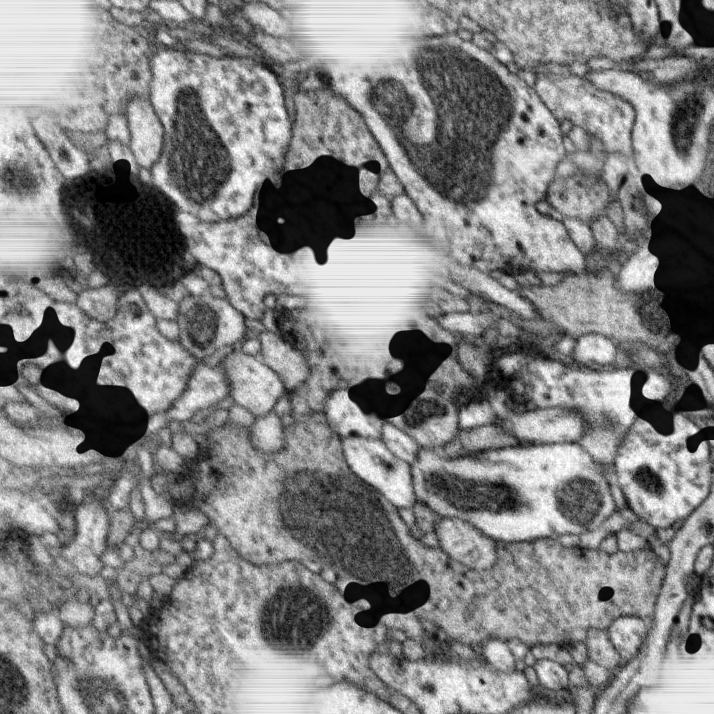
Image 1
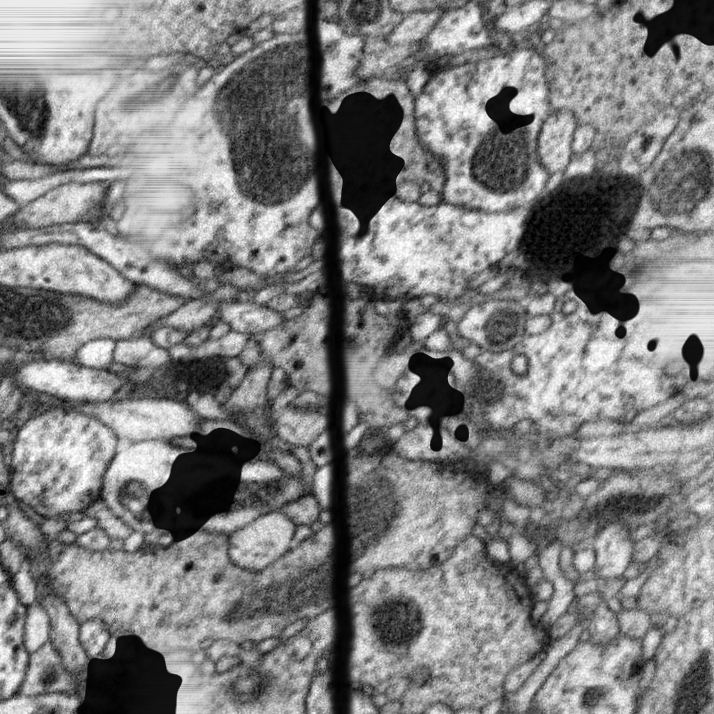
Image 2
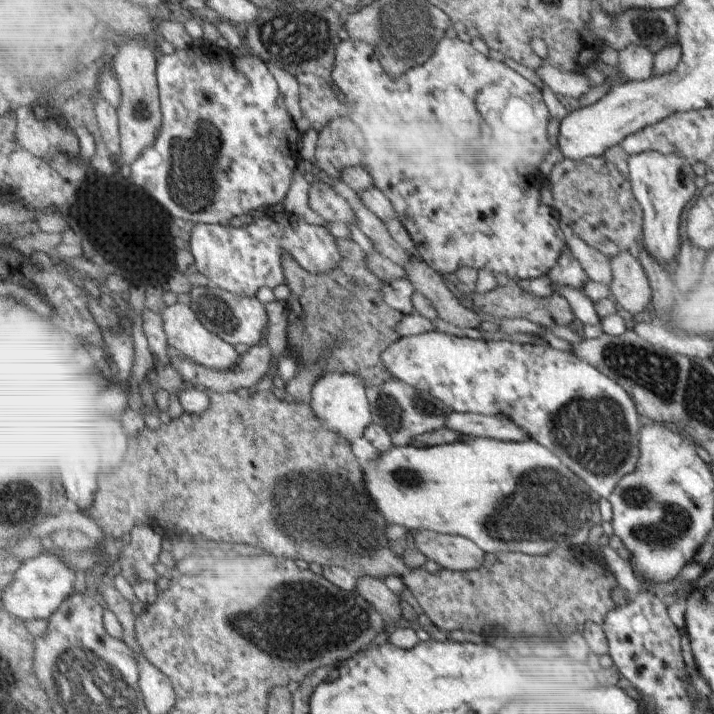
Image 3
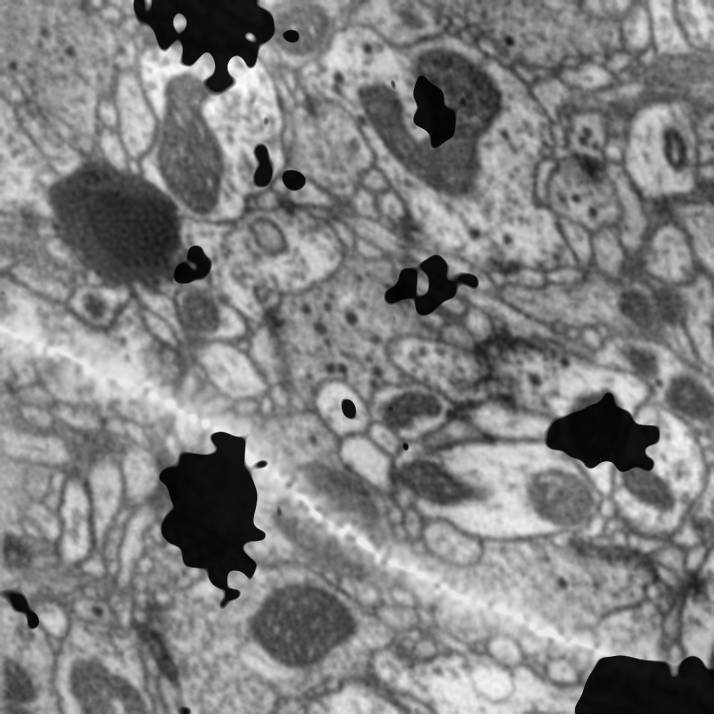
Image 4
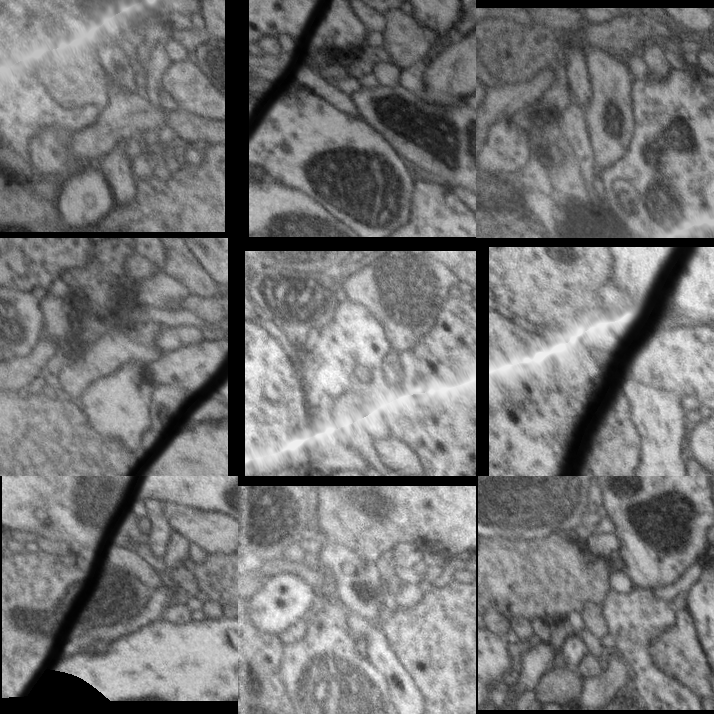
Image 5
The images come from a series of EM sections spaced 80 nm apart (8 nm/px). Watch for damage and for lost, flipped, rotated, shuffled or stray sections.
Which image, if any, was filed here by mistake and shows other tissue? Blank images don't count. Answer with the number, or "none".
none

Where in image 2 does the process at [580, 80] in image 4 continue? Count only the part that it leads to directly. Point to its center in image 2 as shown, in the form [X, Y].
[47, 113]

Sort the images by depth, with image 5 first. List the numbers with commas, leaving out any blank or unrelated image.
5, 3, 4, 1, 2

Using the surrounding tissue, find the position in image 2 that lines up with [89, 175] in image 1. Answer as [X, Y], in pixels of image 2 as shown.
[615, 175]

